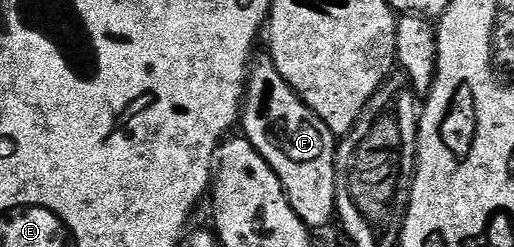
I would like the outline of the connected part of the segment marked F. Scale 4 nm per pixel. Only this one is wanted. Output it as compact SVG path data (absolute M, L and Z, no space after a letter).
M264 56L251 67L242 107L243 137L270 164L288 193L294 212L309 228L324 226L336 214L337 135L326 128L313 112L282 80L271 57Z

